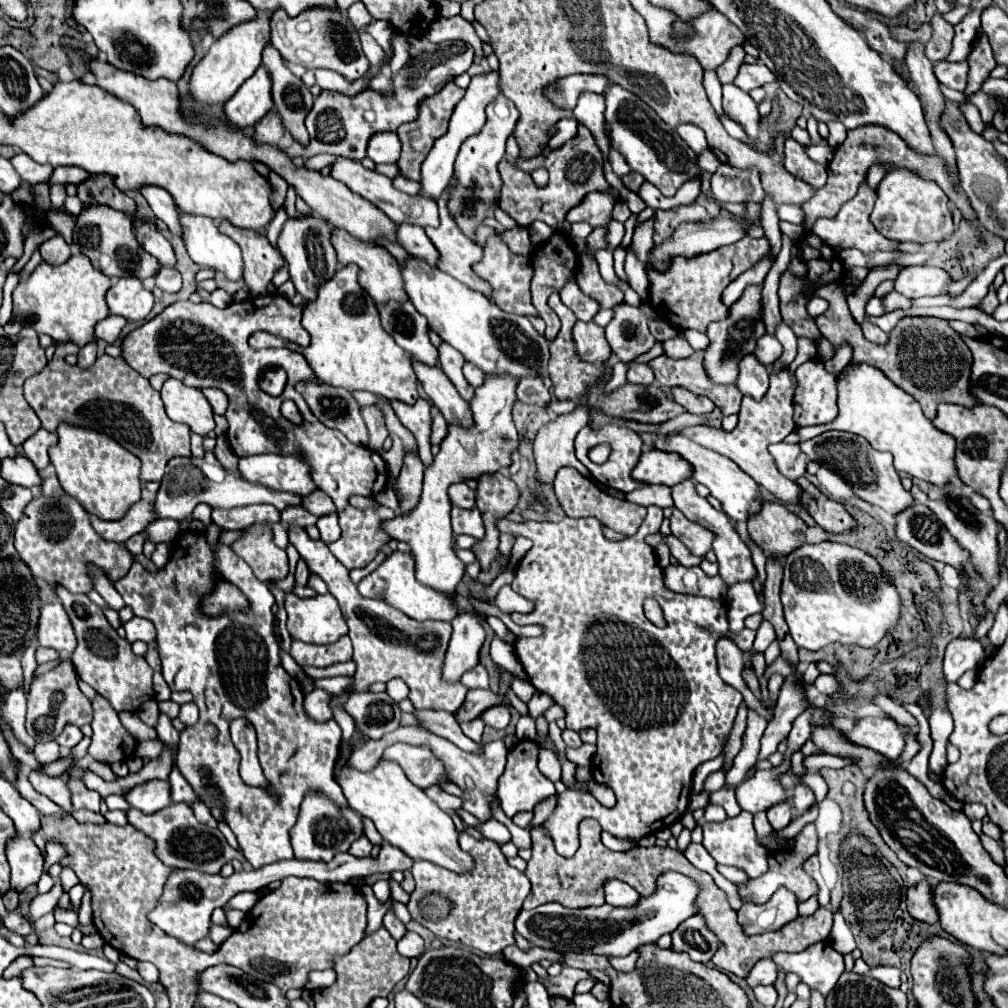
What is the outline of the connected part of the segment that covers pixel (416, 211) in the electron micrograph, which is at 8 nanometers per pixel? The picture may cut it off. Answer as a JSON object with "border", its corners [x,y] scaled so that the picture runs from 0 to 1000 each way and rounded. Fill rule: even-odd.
{"border":[[[333,157],[327,165],[327,175],[341,181],[349,190],[357,192],[359,196],[367,198],[369,202],[373,202],[379,210],[385,212],[387,218],[391,218],[393,222],[411,222],[411,224],[435,224],[435,204],[431,198],[427,196],[421,196],[421,194],[405,194],[405,192],[399,192],[395,190],[387,177],[371,171],[371,169],[365,169],[361,167],[357,161],[353,159],[343,159],[343,157]]]}

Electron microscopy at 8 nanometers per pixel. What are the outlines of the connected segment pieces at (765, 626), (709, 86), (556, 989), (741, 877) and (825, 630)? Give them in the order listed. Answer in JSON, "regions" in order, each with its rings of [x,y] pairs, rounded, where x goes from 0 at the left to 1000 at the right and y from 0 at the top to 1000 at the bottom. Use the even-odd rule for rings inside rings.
{"regions":[[[[756,615],[754,623],[750,625],[748,645],[752,645],[752,647],[758,647],[758,645],[764,641],[764,637],[768,637],[768,633],[770,633],[770,629],[768,629],[768,623],[766,623],[766,619],[764,619],[762,615]]],[[[698,69],[697,83],[702,97],[711,115],[714,117],[716,107],[716,85],[709,70]]],[[[560,958],[558,960],[558,964],[556,964],[556,968],[552,968],[552,970],[544,970],[542,974],[540,974],[540,978],[542,978],[542,982],[548,986],[548,988],[560,988],[560,990],[566,992],[570,986],[570,978],[573,972],[577,972],[577,970],[587,970],[587,972],[591,972],[585,964],[581,964],[581,962],[573,962],[573,960],[566,960],[565,958]]],[[[712,859],[712,865],[726,877],[738,877],[742,873],[742,867],[732,859]]],[[[812,538],[796,540],[778,554],[778,575],[776,575],[776,599],[780,619],[792,643],[813,645],[819,639],[849,639],[853,643],[867,643],[881,625],[889,623],[895,613],[895,595],[891,591],[887,575],[877,567],[877,563],[863,550],[831,540],[831,538]]]]}

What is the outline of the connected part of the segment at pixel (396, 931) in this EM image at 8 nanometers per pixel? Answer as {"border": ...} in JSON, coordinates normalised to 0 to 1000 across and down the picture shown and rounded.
{"border":[[[385,905],[383,909],[381,909],[381,921],[389,927],[389,931],[393,931],[393,933],[397,933],[401,927],[403,927],[403,921],[401,921],[401,917],[389,907],[389,905]]]}

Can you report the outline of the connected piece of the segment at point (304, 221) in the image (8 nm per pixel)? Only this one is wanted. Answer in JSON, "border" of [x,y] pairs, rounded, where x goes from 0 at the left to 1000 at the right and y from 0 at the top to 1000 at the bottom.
{"border":[[[312,212],[306,214],[294,214],[286,216],[278,234],[276,234],[276,248],[286,260],[288,266],[288,278],[292,280],[294,288],[302,294],[302,298],[312,298],[313,284],[325,278],[333,270],[333,248],[327,240],[329,234],[329,222],[325,218],[319,218]]]}

